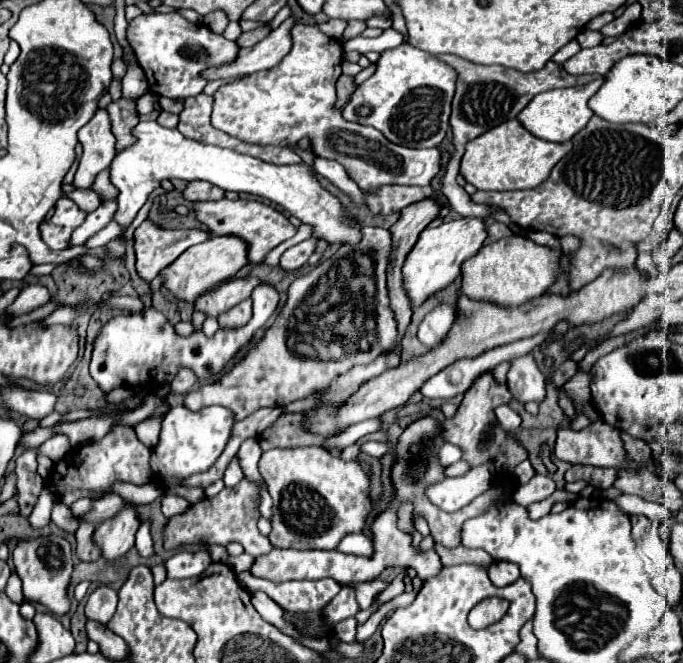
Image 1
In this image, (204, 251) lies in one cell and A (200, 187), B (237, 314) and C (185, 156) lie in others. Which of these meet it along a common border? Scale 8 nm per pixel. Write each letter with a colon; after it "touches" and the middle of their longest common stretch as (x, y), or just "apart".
A: apart
B: apart
C: apart

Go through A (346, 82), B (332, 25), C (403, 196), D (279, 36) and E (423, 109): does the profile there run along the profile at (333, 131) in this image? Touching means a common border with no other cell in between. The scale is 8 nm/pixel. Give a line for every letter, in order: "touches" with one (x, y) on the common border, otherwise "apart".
A: touches (336, 92)
B: touches (326, 34)
C: touches (398, 184)
D: touches (276, 63)
E: touches (383, 134)

